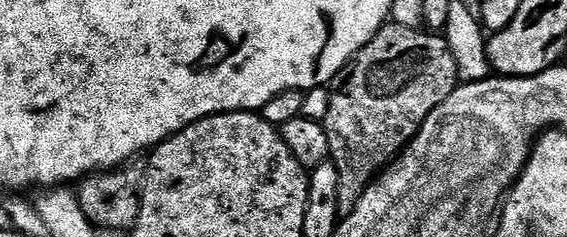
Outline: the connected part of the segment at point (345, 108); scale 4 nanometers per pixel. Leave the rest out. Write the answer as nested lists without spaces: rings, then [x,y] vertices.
[[[388,22],[359,51],[338,81],[339,89],[331,92],[329,114],[322,120],[329,134],[331,160],[339,171],[340,217],[348,216],[361,202],[361,194],[365,194],[372,180],[410,144],[425,118],[460,83],[450,46],[442,35],[431,30]]]

